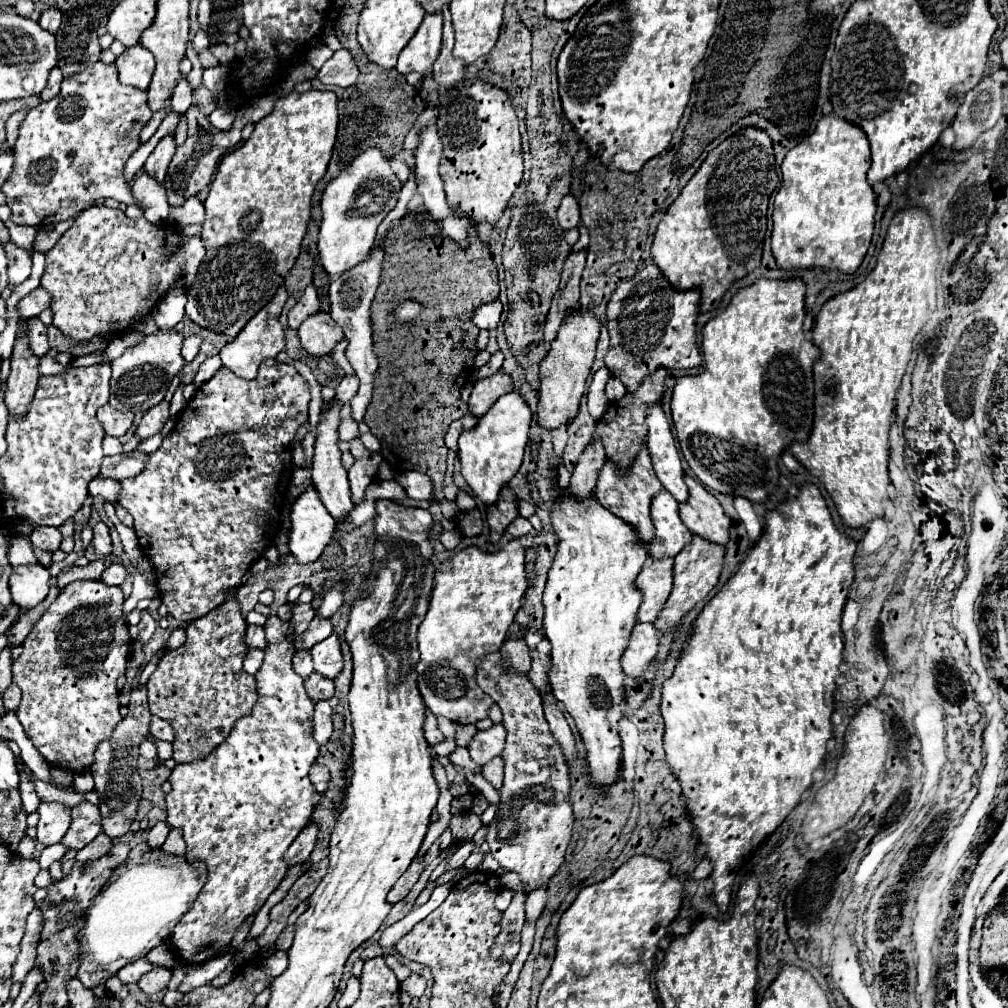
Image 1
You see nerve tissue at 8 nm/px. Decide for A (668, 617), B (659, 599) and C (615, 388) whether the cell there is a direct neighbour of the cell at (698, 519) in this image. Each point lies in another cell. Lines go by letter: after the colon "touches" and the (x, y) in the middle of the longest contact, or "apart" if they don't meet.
A: touches (707, 539)
B: apart
C: apart

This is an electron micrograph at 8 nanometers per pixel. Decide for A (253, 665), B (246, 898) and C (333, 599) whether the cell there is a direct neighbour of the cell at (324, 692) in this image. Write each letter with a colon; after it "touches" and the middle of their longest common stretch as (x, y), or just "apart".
A: apart
B: touches (306, 692)
C: apart

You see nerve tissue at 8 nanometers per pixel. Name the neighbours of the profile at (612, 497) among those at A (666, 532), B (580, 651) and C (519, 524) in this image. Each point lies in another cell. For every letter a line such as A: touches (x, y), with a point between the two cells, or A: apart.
A: touches (651, 517)
B: touches (620, 519)
C: apart

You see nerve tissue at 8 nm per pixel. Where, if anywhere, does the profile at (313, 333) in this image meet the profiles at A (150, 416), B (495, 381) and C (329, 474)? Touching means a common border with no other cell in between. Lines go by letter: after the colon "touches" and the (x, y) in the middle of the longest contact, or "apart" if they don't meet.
A: apart
B: apart
C: apart

